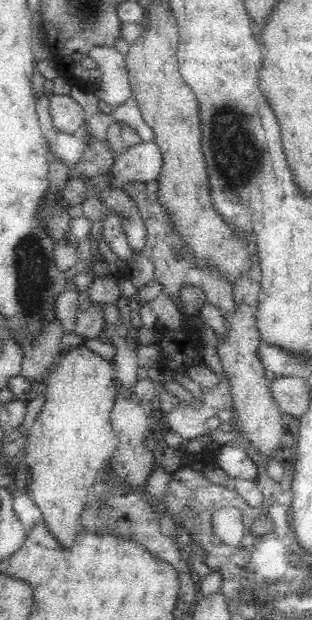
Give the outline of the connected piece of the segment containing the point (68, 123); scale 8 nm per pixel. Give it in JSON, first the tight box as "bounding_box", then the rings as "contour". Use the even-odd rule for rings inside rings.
{"bounding_box":[49,94,85,137],"contour":[[[49,94],[49,112],[57,130],[74,137],[80,135],[85,123],[85,111],[70,95]]]}

